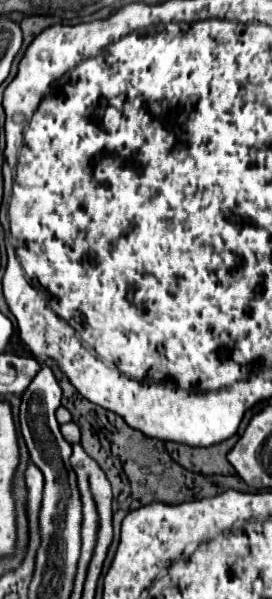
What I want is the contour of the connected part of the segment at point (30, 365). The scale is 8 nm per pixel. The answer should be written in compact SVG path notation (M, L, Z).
M18 357L18 393L22 393L40 371L40 363L34 357Z

